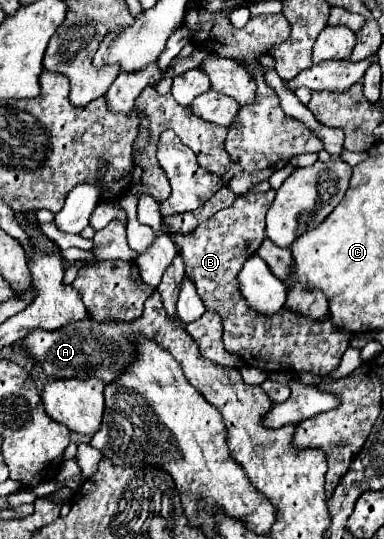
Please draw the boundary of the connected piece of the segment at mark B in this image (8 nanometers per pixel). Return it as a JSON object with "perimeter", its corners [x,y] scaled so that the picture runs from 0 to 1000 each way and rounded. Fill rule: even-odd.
{"perimeter":[[[716,351],[628,362],[602,384],[565,391],[487,436],[445,432],[440,417],[424,410],[419,432],[451,443],[466,473],[482,484],[482,503],[508,521],[513,544],[529,555],[539,577],[576,584],[586,610],[581,636],[591,651],[607,651],[643,677],[669,681],[690,692],[815,692],[841,699],[878,685],[888,659],[909,644],[914,622],[867,607],[857,592],[815,596],[763,581],[721,581],[706,588],[669,584],[669,577],[648,573],[612,525],[612,506],[628,499],[628,488],[638,488],[638,481],[669,466],[690,440],[690,395],[711,373],[711,362]]]}

